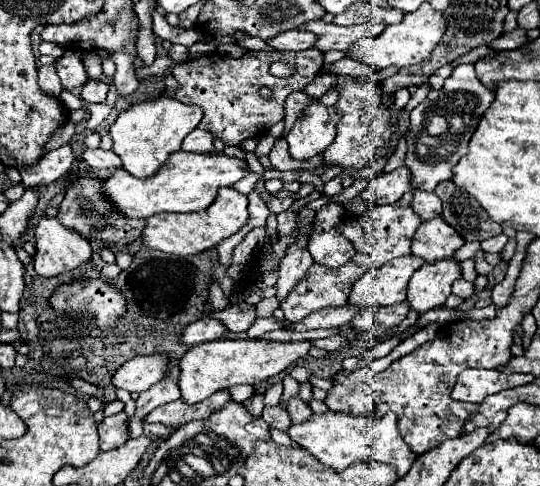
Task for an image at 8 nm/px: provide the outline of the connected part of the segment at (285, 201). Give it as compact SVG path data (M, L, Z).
M261 177L255 185L255 190L261 195L269 210L275 214L288 210L295 200L292 197L278 198L265 189L265 179Z

